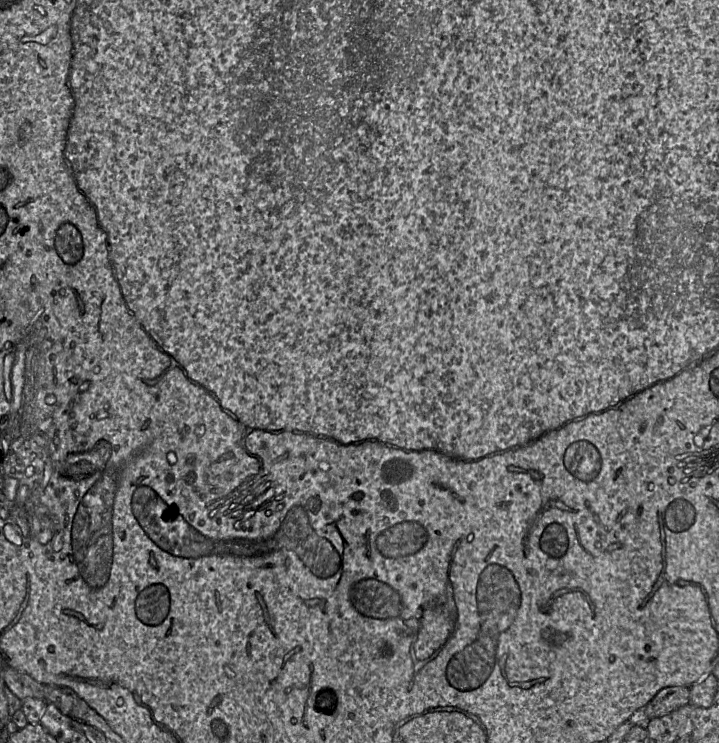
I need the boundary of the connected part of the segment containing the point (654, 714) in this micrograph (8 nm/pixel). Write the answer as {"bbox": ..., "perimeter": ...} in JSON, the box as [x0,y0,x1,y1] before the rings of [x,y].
{"bbox":[642,686,690,720],"perimeter":[[[669,686],[661,689],[642,710],[642,717],[652,720],[665,716],[689,703],[690,687]]]}

